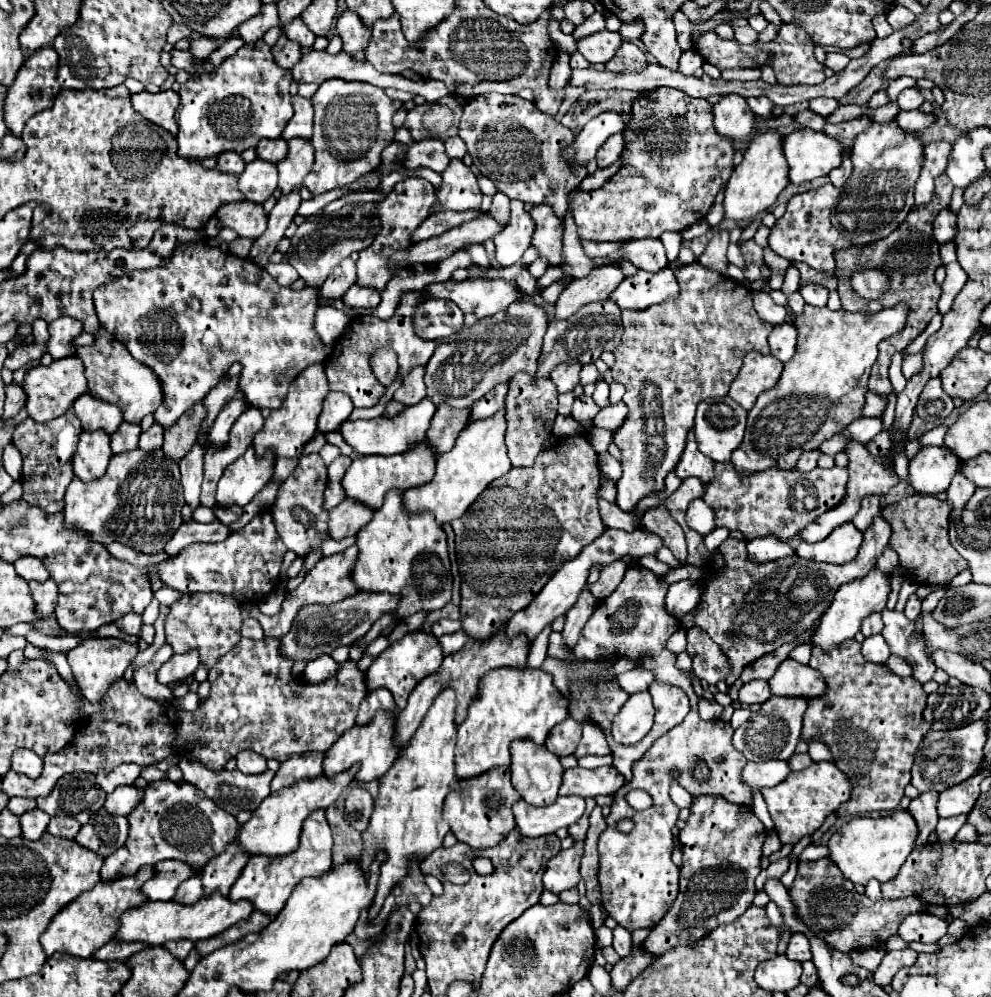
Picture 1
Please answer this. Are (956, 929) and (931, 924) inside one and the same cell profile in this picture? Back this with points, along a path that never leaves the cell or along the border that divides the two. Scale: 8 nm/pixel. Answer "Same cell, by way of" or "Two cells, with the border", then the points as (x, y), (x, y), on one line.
Two cells, with the border (938, 943), (938, 941), (947, 934), (948, 924)

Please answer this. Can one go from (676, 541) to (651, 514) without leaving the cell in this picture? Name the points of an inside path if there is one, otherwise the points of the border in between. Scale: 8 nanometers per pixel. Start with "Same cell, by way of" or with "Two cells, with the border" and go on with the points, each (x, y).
Same cell, by way of (665, 526)

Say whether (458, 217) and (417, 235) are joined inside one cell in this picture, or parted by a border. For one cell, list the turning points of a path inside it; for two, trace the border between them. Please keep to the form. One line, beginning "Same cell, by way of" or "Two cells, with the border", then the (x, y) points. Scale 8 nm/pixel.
Same cell, by way of (425, 225)

